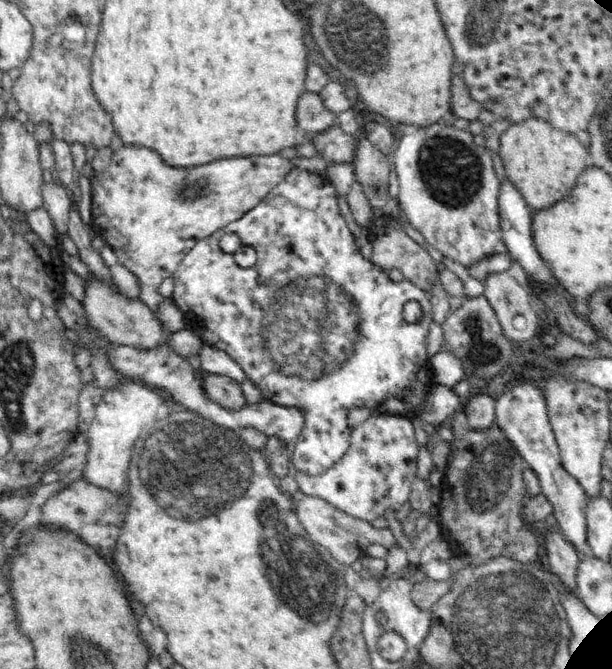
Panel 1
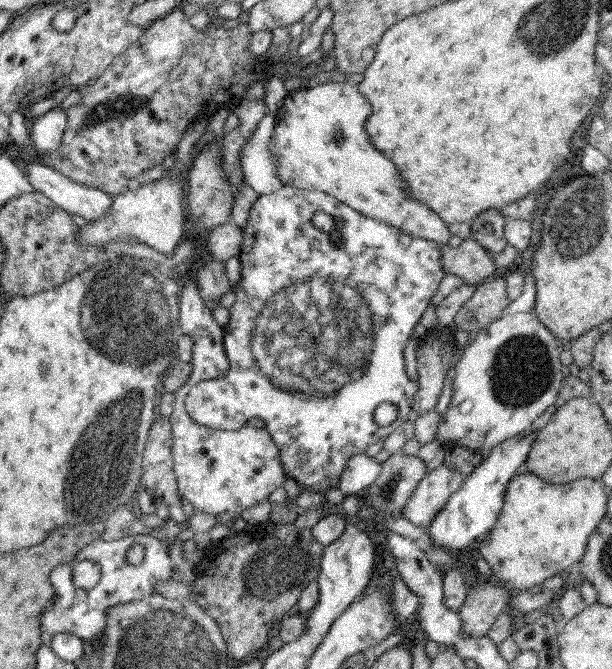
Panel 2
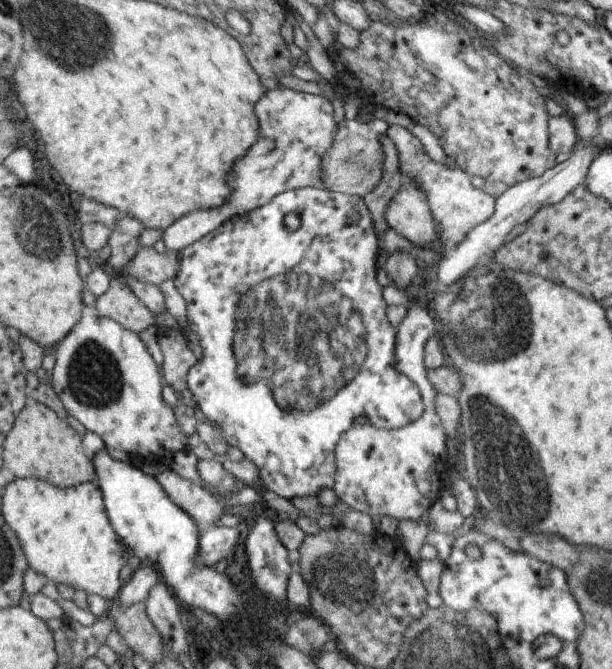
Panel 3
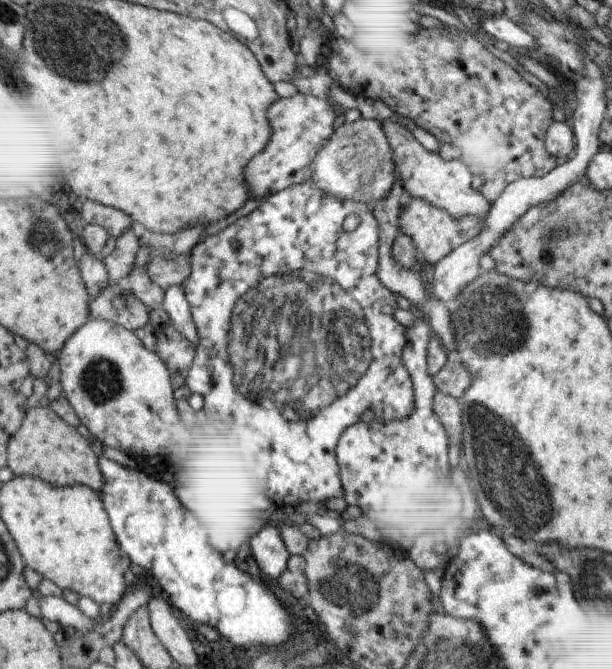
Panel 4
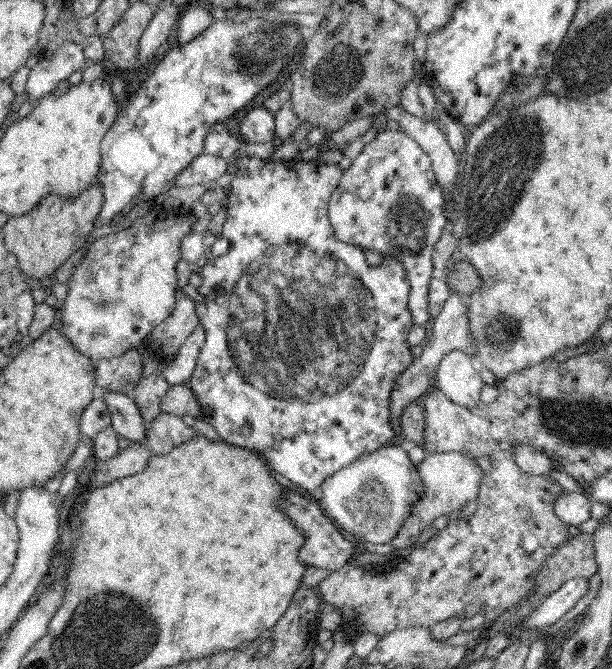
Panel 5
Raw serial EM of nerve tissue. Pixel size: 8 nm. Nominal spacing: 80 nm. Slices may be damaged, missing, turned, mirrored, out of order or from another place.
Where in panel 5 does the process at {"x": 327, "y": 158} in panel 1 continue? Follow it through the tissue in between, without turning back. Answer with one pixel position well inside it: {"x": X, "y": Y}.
{"x": 178, "y": 399}

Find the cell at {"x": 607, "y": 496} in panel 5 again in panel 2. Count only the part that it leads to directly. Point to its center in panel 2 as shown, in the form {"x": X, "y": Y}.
{"x": 5, "y": 178}

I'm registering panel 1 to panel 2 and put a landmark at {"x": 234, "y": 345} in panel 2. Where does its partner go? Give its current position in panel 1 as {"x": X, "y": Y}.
{"x": 276, "y": 401}

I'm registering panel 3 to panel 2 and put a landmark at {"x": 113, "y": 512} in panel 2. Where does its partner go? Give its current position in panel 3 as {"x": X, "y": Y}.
{"x": 498, "y": 512}

